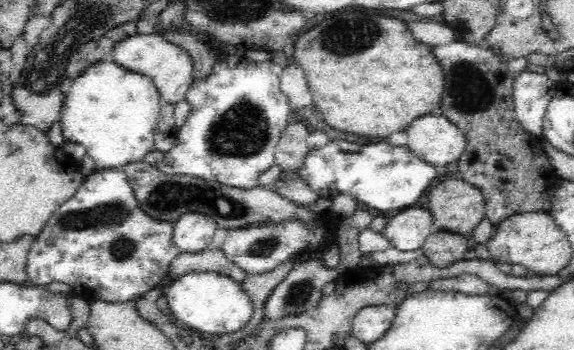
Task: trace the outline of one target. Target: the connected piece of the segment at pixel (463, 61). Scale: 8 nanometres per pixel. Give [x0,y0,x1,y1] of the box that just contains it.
[432,40,558,232]

